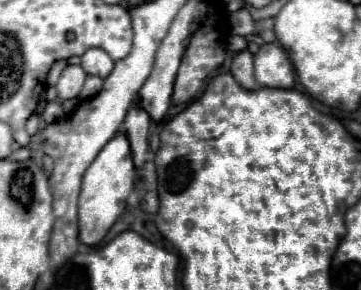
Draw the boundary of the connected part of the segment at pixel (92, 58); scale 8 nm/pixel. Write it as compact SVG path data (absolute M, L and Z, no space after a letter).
M89 49L83 57L81 57L81 67L89 73L89 75L97 75L97 77L107 77L113 71L113 59L103 51L103 49Z

